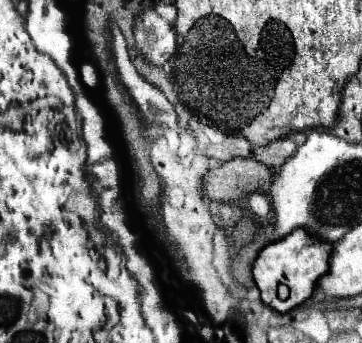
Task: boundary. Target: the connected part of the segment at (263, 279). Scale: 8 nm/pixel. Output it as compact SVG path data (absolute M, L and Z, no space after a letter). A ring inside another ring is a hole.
M298 228L294 230L292 234L268 244L256 258L254 262L254 280L262 292L262 302L272 306L274 310L278 312L288 312L296 306L300 306L302 302L306 302L314 290L316 290L316 284L318 280L322 278L322 274L328 272L330 268L330 256L332 256L332 244L330 242L324 242L320 238L316 238L316 234L304 230L304 228ZM278 284L286 284L290 288L290 296L286 300L280 300L276 296L276 288Z

